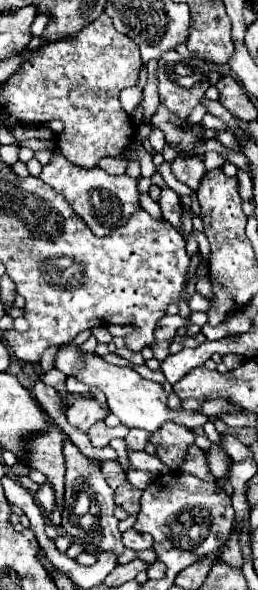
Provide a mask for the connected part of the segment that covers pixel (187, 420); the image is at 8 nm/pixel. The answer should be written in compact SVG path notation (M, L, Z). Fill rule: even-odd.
M68 344L60 346L56 352L54 366L60 372L64 372L66 376L74 376L76 380L84 382L90 388L100 388L106 394L106 402L108 402L110 412L116 414L120 418L120 422L128 428L142 428L142 430L154 432L168 420L182 424L186 428L198 428L198 426L204 426L208 420L208 416L204 416L200 412L168 410L166 408L166 392L164 392L162 384L140 378L140 374L134 372L132 368L120 368L120 366L106 364L106 360L102 356L82 352L80 346L68 346Z

